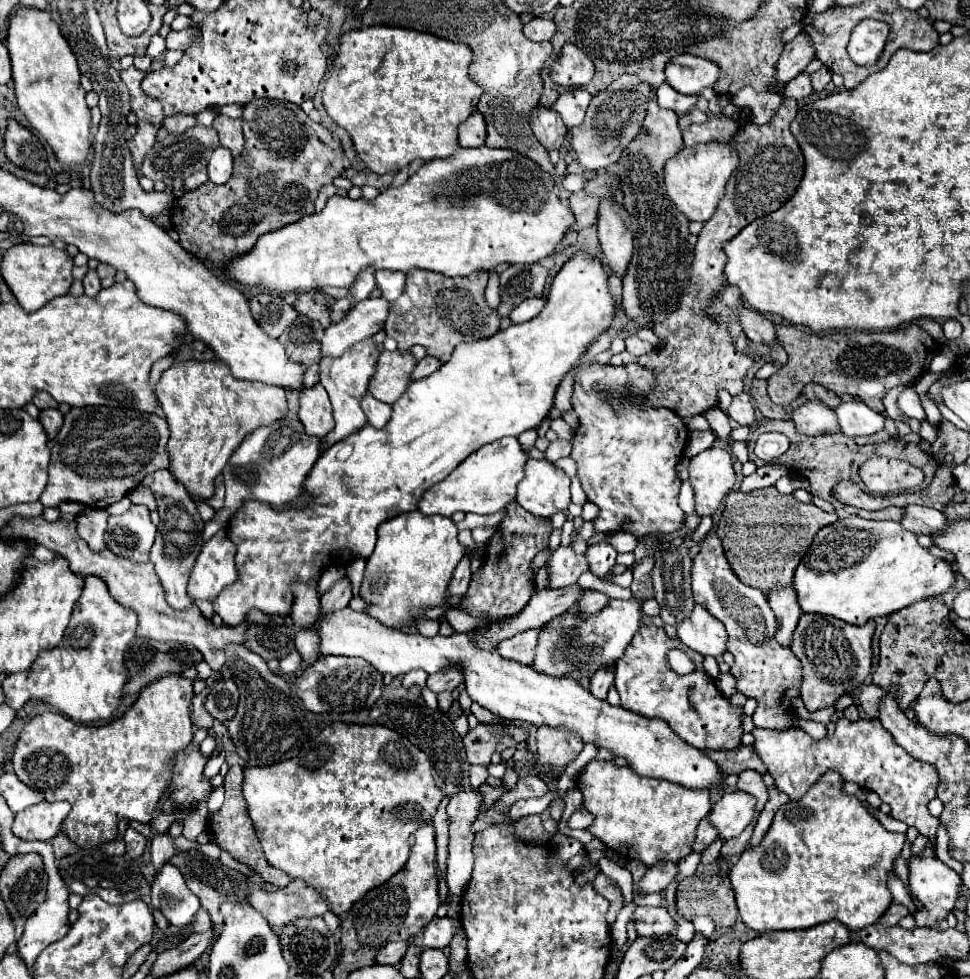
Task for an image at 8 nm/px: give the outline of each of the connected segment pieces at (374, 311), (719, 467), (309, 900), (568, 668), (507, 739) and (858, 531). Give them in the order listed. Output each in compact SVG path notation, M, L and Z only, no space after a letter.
M366 298L356 304L338 324L330 324L322 338L324 356L342 356L356 342L384 328L392 304L386 298Z
M712 446L690 460L690 484L694 488L696 512L714 516L724 496L734 486L732 456L728 450Z
M248 878L248 902L268 920L270 928L278 936L284 934L286 924L292 920L324 916L328 910L324 898L298 878L276 892L266 892L252 878Z
M638 598L630 600L610 600L608 606L596 614L596 618L586 614L566 614L564 618L554 618L542 628L536 646L534 670L544 674L572 674L578 682L590 678L602 664L614 664L642 626L642 602Z
M478 724L470 728L468 734L462 738L466 748L466 758L470 764L490 764L490 756L494 752L502 752L504 748L518 746L528 740L528 730L514 726L514 724Z
M842 518L822 528L794 572L794 590L800 610L826 614L862 626L872 618L888 616L920 598L932 598L954 584L954 568L934 558L916 540L916 534L898 522Z

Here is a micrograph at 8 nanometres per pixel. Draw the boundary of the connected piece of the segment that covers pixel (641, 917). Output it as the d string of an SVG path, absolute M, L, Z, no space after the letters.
M638 906L634 912L634 918L636 918L638 936L666 938L666 936L676 934L676 920L666 912L664 906L660 908Z

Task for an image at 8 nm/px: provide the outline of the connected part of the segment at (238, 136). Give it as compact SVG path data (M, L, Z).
M218 114L214 120L214 130L220 136L220 144L232 152L232 156L240 156L242 146L244 146L244 136L242 136L242 118L228 118L224 114Z

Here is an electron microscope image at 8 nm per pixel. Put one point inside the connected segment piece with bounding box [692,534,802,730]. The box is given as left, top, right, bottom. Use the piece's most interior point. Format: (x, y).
(771, 674)

